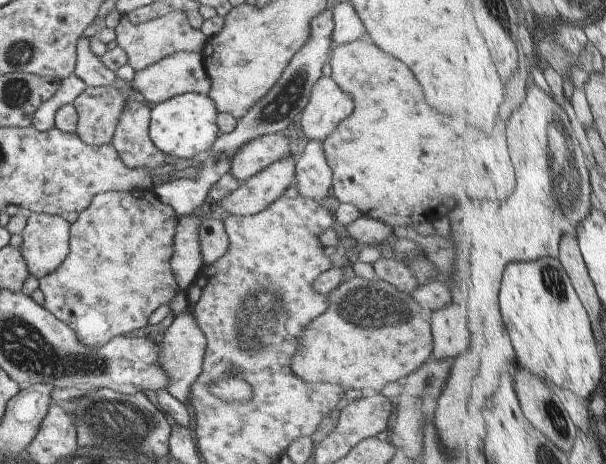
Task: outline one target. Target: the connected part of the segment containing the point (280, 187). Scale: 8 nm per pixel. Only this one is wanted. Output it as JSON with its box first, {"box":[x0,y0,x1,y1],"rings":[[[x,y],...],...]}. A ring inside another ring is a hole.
{"box":[214,153,298,215],"rings":[[[290,153],[288,157],[274,161],[252,179],[243,181],[241,186],[226,195],[214,206],[222,207],[234,215],[258,215],[268,209],[278,197],[285,194],[286,189],[295,183],[295,165],[298,154]]]}

